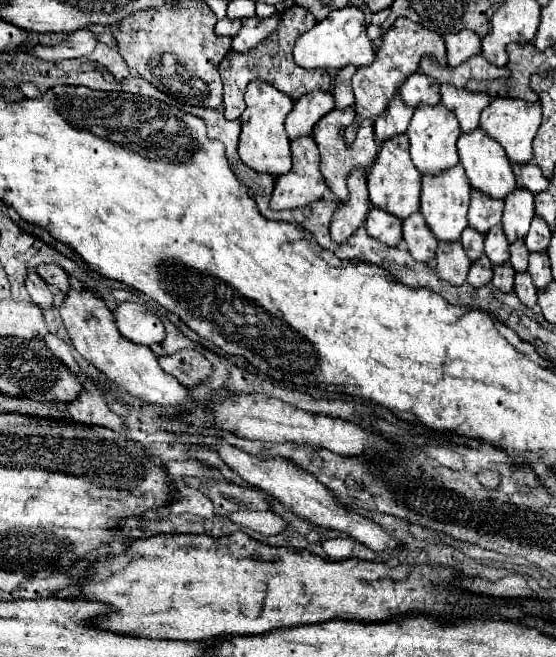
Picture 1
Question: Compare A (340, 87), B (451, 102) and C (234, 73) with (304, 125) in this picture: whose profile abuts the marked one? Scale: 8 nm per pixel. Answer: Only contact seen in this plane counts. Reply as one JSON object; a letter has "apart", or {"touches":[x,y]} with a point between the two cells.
{"A":{"touches":[333,99]},"B":"apart","C":{"touches":[310,92]}}

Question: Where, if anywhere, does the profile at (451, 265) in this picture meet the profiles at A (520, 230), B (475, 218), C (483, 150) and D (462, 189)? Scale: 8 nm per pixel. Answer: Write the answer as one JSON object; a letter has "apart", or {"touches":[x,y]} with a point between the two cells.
{"A":"apart","B":"apart","C":"apart","D":{"touches":[448,241]}}

